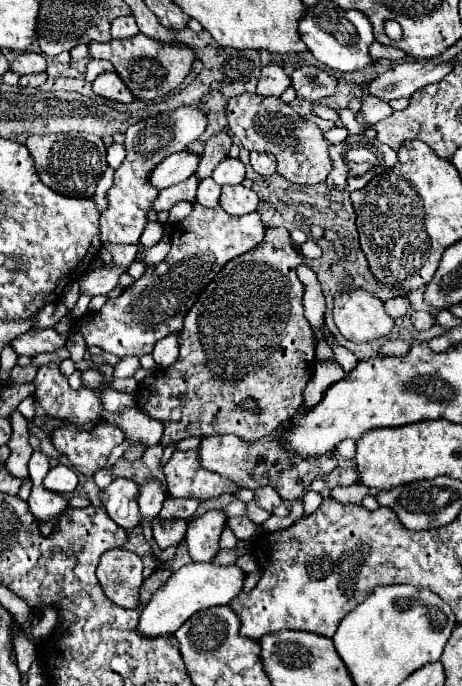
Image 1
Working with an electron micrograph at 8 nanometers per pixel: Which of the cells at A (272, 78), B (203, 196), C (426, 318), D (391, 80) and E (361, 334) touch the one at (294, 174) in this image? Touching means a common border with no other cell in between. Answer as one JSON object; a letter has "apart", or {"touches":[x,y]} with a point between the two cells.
{"A":{"touches":[265,96]},"B":"apart","C":"apart","D":"apart","E":"apart"}

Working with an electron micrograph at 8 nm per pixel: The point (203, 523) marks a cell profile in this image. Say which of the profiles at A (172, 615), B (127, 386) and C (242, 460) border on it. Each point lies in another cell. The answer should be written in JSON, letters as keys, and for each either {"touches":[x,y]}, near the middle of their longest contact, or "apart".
{"A":{"touches":[201,561]},"B":"apart","C":"apart"}

